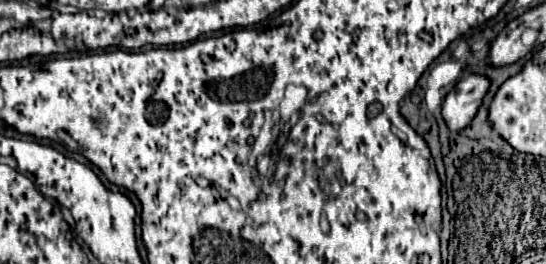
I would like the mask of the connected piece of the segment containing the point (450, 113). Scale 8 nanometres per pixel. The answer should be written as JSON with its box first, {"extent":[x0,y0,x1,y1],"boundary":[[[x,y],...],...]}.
{"extent":[442,73,492,131],"boundary":[[[468,73],[454,85],[442,103],[442,117],[448,123],[450,131],[462,131],[470,125],[482,107],[490,83],[492,81],[486,75]]]}

